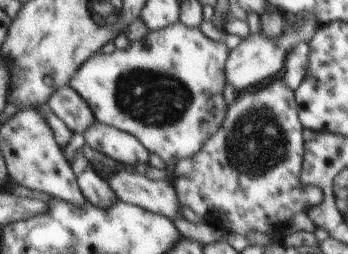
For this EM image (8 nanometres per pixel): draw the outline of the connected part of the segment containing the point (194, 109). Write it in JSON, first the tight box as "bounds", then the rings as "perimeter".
{"bounds":[72,22,228,167],"perimeter":[[[181,22],[149,31],[141,41],[135,41],[125,50],[111,54],[97,53],[72,76],[73,87],[91,107],[97,122],[135,136],[150,153],[155,153],[171,167],[179,160],[190,159],[219,130],[228,110],[223,89],[227,84],[225,65],[227,45],[216,41],[199,27],[188,27]]]}

